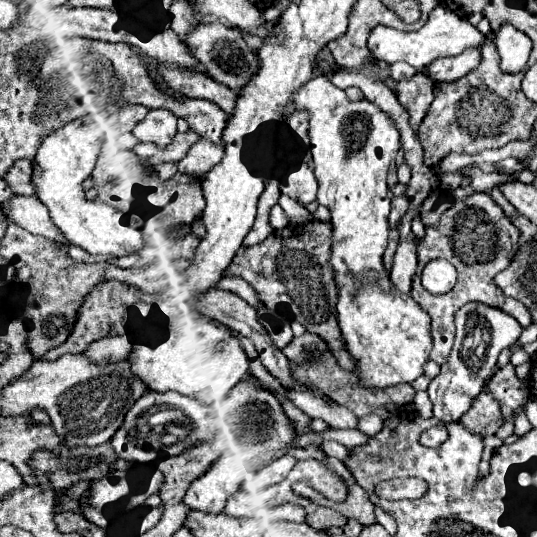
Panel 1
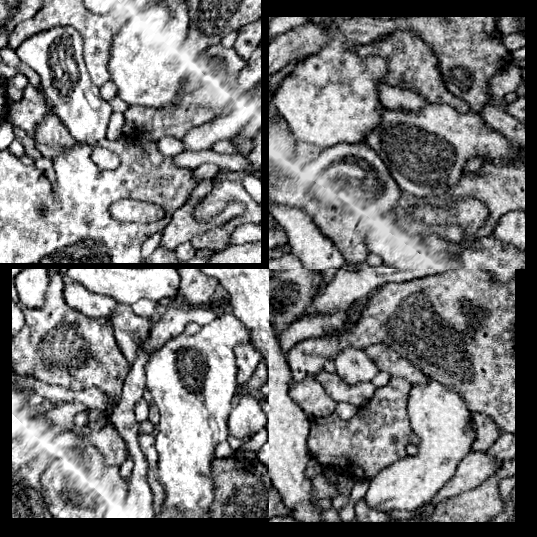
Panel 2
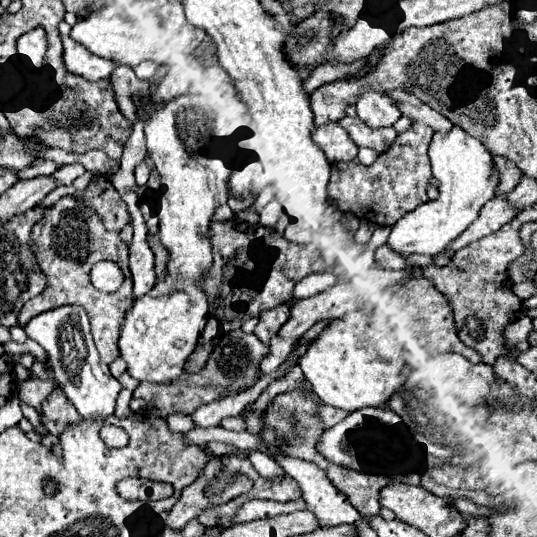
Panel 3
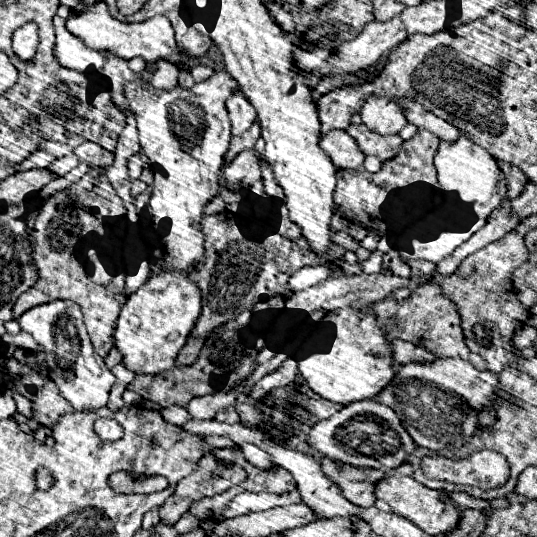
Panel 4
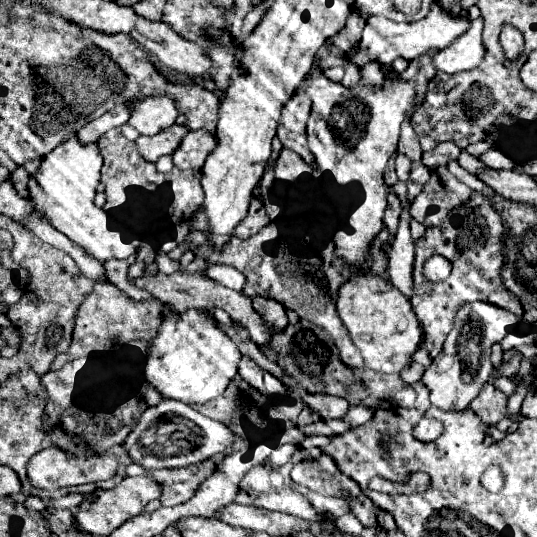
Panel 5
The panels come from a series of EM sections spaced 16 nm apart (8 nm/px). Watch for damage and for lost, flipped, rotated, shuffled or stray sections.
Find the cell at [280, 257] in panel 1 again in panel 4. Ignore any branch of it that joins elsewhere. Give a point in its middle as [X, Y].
[246, 262]

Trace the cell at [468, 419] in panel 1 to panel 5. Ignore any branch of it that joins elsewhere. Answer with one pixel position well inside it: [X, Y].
[490, 406]

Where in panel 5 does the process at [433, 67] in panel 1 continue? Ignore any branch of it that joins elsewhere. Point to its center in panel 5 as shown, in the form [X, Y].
[466, 53]

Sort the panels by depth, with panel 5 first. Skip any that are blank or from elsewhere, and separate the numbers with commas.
5, 4, 3, 2, 1

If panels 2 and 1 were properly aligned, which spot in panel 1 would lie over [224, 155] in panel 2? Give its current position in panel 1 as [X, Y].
[314, 433]

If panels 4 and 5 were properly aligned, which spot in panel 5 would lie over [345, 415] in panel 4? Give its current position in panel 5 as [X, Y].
[191, 415]

